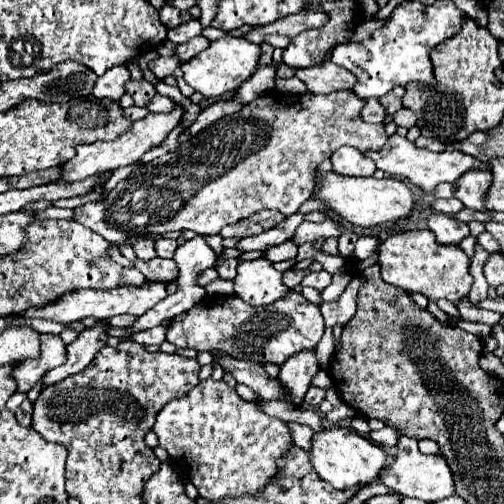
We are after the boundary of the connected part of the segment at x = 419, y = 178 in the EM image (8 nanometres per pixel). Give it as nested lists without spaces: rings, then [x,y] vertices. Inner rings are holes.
[[[400,134],[390,136],[382,150],[366,152],[366,156],[372,158],[376,162],[376,166],[380,170],[384,170],[388,176],[410,180],[412,184],[424,188],[426,192],[434,192],[436,186],[442,182],[456,182],[468,170],[490,170],[490,164],[480,162],[478,158],[472,158],[470,154],[464,154],[458,148],[446,148],[444,152],[430,152],[430,150],[416,148],[408,138],[404,138]]]

